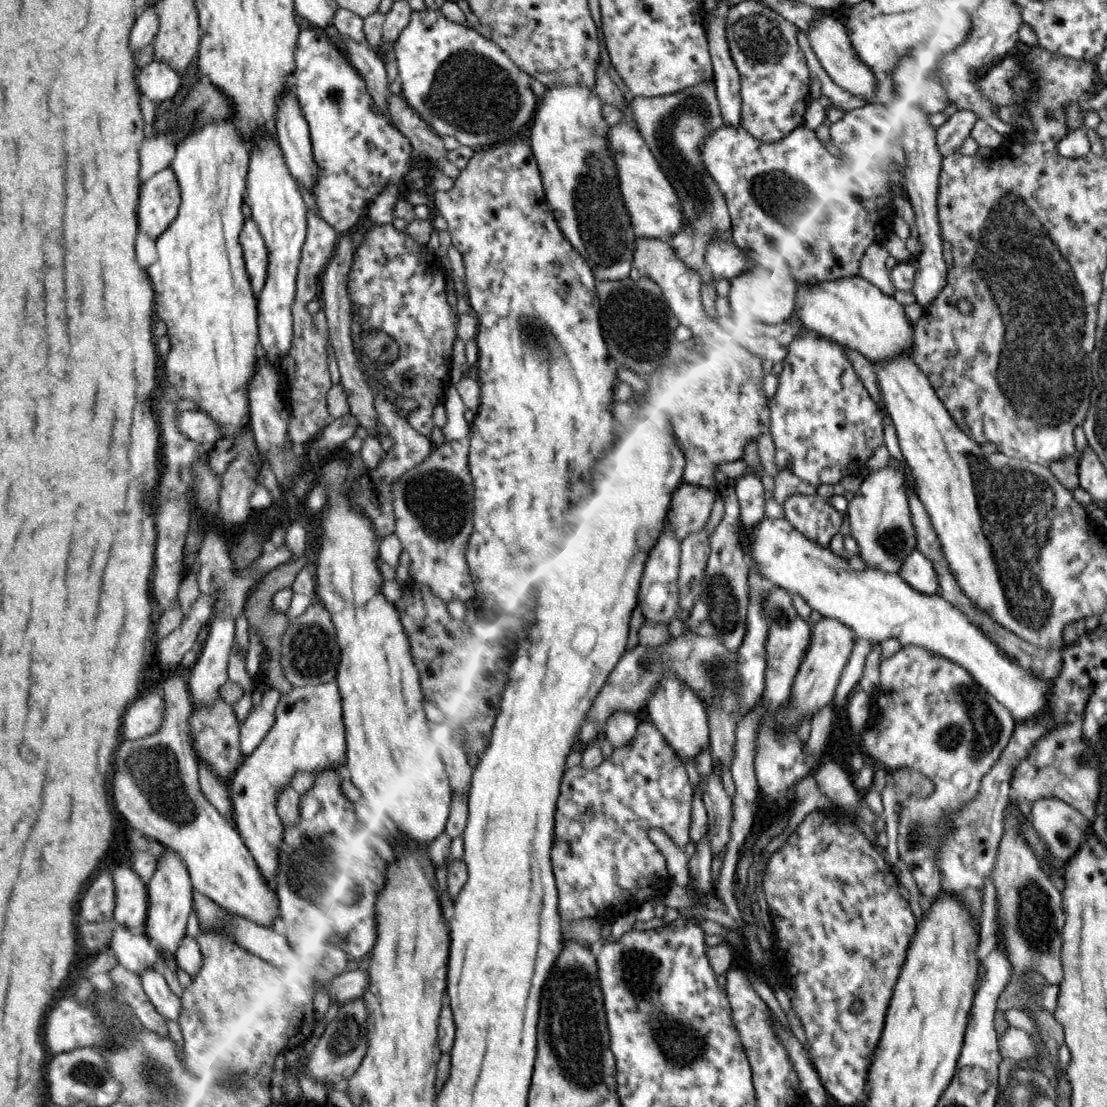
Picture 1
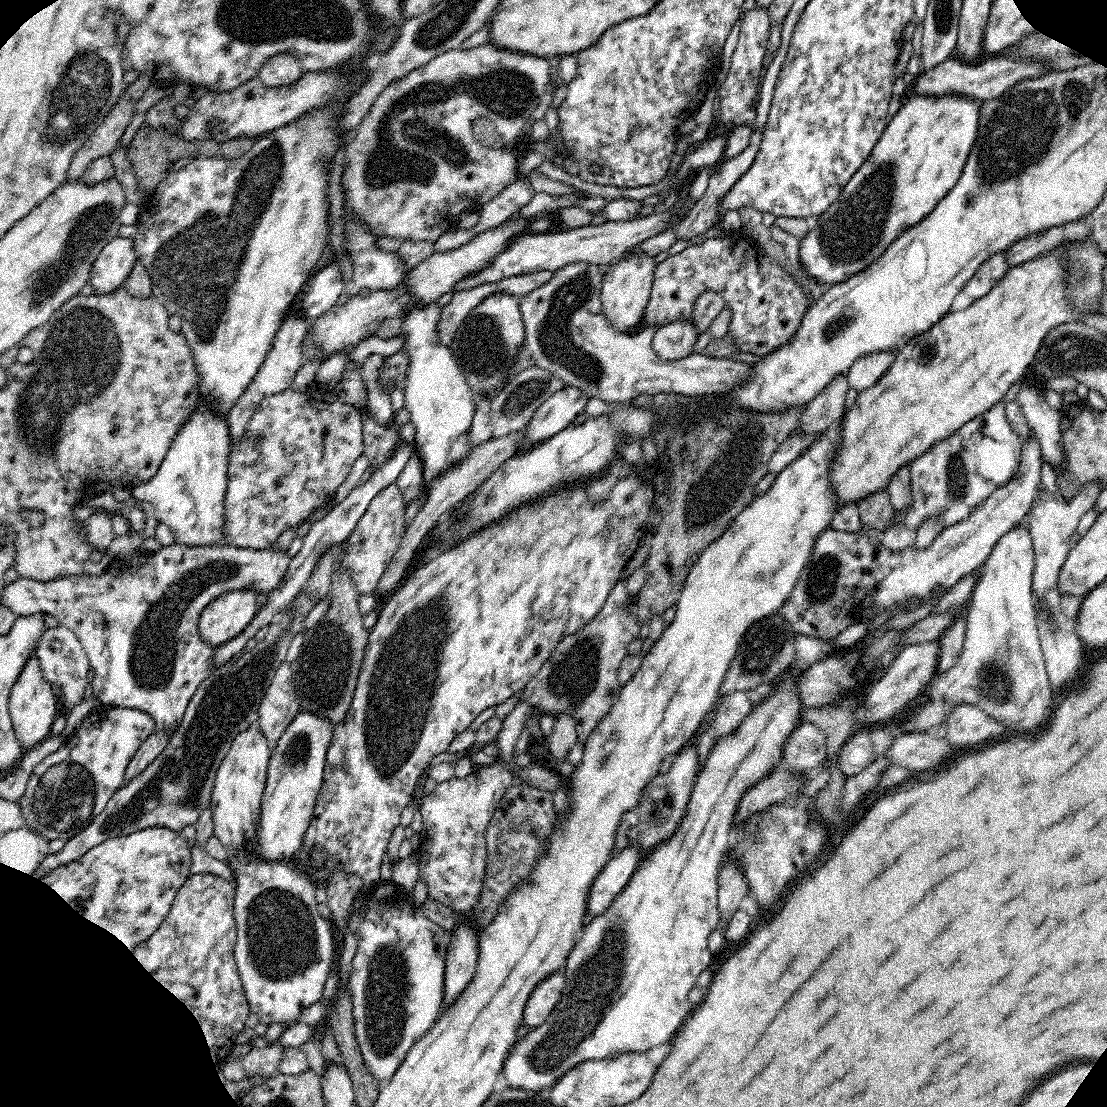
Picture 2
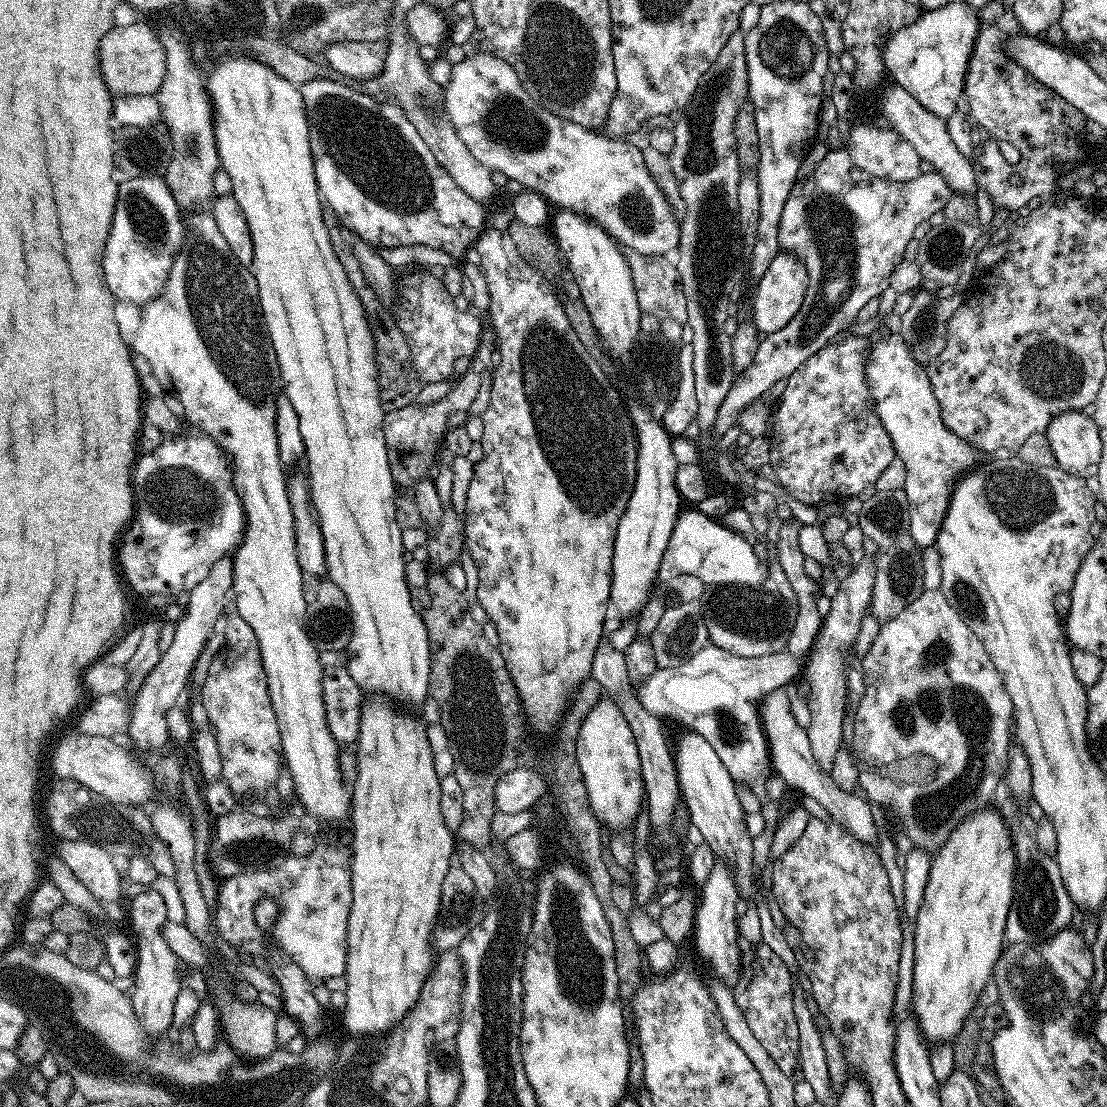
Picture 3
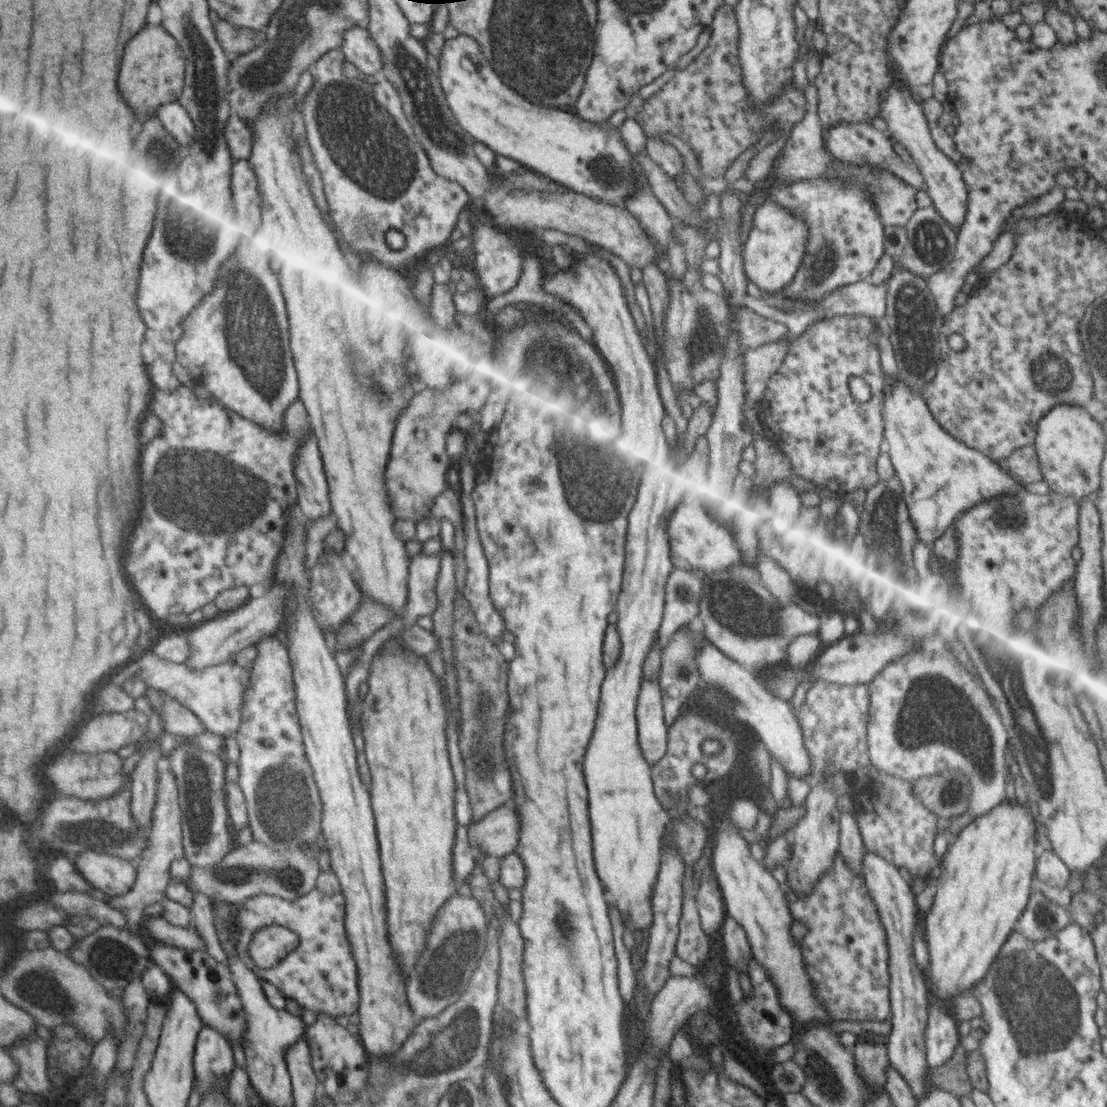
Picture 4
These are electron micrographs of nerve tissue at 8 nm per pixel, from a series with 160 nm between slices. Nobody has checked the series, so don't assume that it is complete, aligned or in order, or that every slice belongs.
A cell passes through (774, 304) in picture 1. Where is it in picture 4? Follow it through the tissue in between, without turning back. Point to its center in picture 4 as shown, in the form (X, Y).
(777, 239)

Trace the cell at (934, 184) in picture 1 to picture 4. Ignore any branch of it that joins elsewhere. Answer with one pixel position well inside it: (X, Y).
(913, 47)

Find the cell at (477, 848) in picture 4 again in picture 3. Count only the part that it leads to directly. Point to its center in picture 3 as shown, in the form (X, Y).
(516, 792)

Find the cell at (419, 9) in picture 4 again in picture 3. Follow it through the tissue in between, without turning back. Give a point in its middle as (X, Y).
(427, 24)

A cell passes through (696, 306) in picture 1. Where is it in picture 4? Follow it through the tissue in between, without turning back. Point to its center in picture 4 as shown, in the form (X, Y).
(449, 149)

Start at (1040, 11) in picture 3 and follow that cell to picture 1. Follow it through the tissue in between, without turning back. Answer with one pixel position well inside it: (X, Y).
(994, 29)

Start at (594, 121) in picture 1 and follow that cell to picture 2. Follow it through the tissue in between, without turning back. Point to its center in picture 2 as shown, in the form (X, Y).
(297, 768)

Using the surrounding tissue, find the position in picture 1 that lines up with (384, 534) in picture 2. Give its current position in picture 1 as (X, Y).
(701, 431)

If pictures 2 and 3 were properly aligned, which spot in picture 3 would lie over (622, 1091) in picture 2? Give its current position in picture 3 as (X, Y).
(115, 227)

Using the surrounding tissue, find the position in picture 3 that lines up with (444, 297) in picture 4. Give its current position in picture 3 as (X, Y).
(459, 325)

